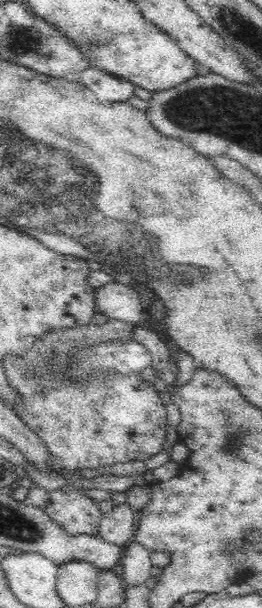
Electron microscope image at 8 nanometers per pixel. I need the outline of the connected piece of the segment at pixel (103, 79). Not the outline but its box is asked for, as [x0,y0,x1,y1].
[80,66,135,102]

